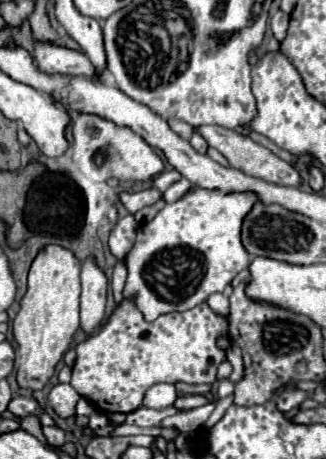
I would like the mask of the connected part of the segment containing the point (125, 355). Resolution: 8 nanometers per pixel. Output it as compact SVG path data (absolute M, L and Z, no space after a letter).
M126 297L104 327L76 345L70 385L104 415L132 413L142 407L146 389L156 383L214 383L218 365L226 359L216 341L226 337L226 331L226 317L214 313L206 301L182 313L164 313L156 321L144 321L134 301Z

